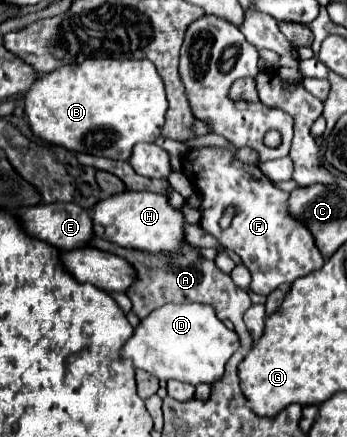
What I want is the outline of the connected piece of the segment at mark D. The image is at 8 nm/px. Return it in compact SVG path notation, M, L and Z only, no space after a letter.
M169 304L157 308L149 318L143 318L129 342L121 348L123 358L131 358L135 368L153 374L159 380L179 380L187 384L215 384L227 360L239 348L239 336L229 330L215 314L213 306L205 304Z

